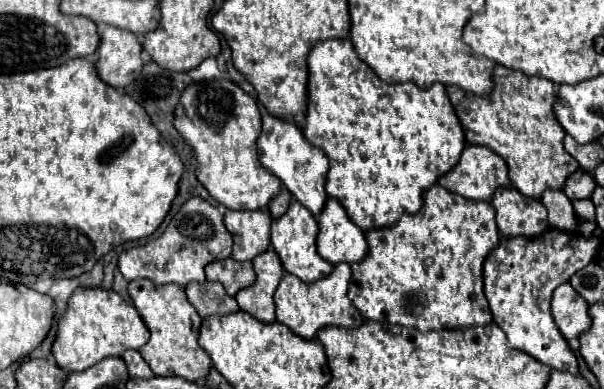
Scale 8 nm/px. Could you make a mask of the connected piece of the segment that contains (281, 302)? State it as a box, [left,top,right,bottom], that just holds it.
[275,263,363,339]

